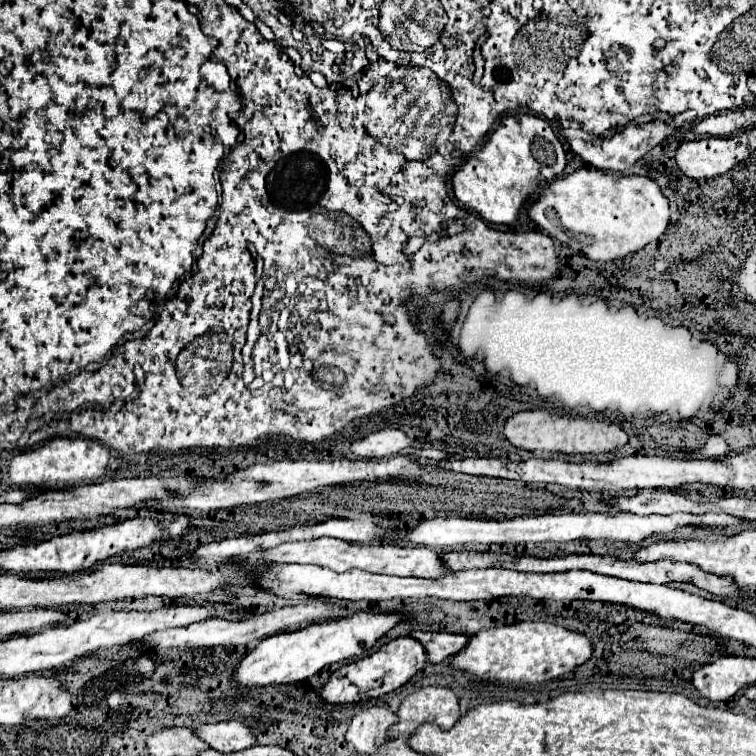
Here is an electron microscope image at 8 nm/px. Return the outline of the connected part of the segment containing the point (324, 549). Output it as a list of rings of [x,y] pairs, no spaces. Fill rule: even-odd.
[[[317,538],[309,542],[287,542],[281,546],[275,546],[265,552],[265,558],[271,562],[279,564],[317,564],[317,566],[327,566],[335,572],[347,572],[353,568],[365,570],[365,572],[375,572],[375,574],[391,574],[391,576],[421,576],[421,578],[443,578],[449,576],[451,570],[445,566],[441,556],[425,546],[391,546],[391,544],[381,544],[381,546],[359,546],[351,544],[345,540],[337,538]]]

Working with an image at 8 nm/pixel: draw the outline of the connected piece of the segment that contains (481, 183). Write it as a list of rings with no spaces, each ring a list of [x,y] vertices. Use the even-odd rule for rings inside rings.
[[[513,114],[505,116],[487,144],[453,174],[453,194],[483,220],[511,226],[519,220],[521,208],[539,188],[539,182],[545,180],[541,168],[555,168],[557,176],[563,174],[565,166],[567,154],[549,124],[533,114]]]

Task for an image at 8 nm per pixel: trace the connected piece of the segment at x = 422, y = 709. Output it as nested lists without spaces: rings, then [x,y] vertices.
[[[427,686],[407,696],[399,710],[397,722],[389,728],[387,736],[411,736],[421,724],[437,724],[443,730],[449,730],[459,720],[459,700],[449,688]]]

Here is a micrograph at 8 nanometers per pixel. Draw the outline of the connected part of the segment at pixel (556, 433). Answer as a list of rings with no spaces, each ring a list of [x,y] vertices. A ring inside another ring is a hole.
[[[529,410],[529,412],[513,414],[505,422],[503,434],[513,446],[521,450],[531,450],[531,452],[547,450],[547,452],[559,452],[559,454],[599,454],[599,452],[611,452],[627,444],[627,434],[615,424],[591,422],[591,420],[573,418],[573,416],[559,416],[547,410]]]

